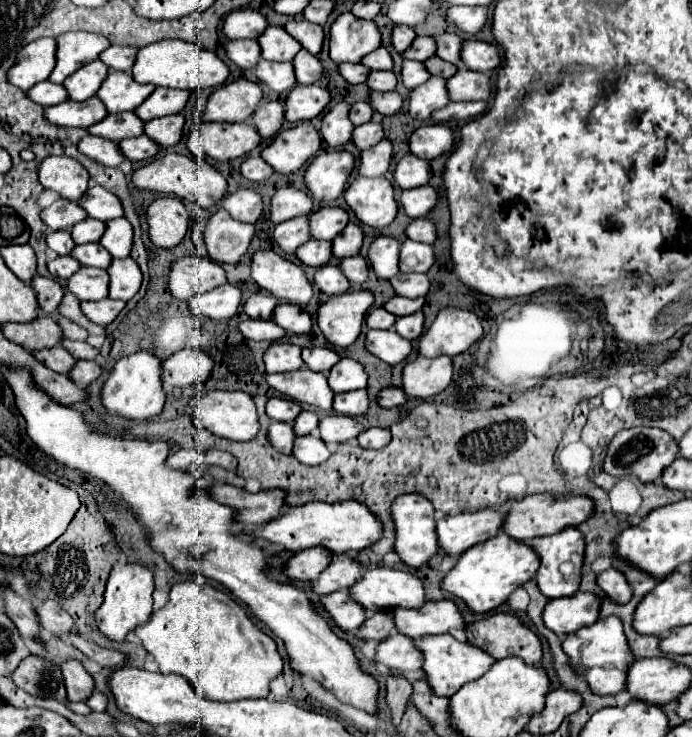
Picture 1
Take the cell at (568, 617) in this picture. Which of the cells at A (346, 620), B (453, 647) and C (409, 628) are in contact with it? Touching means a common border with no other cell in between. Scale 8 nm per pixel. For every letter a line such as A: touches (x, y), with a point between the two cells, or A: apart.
A: apart
B: apart
C: apart

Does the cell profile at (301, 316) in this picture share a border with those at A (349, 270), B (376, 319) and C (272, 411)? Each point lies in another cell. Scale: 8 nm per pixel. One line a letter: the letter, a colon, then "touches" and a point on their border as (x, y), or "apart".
A: apart
B: apart
C: apart

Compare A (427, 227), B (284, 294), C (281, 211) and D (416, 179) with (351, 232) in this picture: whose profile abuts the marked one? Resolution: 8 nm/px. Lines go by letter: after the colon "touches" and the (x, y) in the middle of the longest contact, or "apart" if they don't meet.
A: apart
B: apart
C: apart
D: apart

